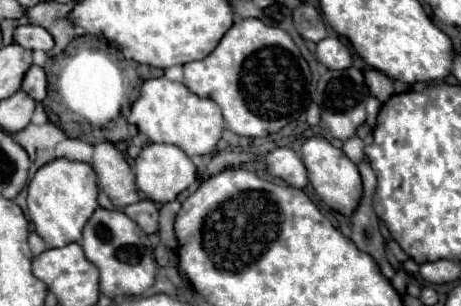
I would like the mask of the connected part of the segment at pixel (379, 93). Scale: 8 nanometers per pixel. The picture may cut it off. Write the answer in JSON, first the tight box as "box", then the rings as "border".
{"box":[364,69,394,103],"border":[[[376,69],[364,71],[364,83],[368,85],[370,93],[372,93],[378,101],[382,101],[382,103],[388,101],[388,99],[394,95],[394,81],[392,81],[388,75],[384,75],[384,73],[376,71]]]}

